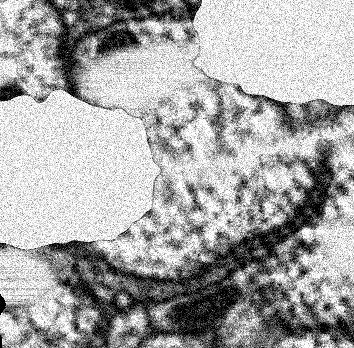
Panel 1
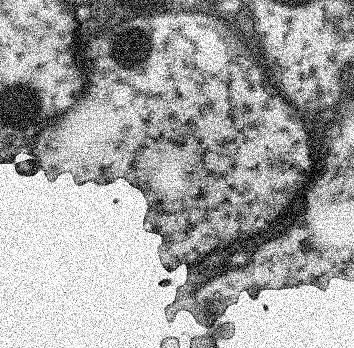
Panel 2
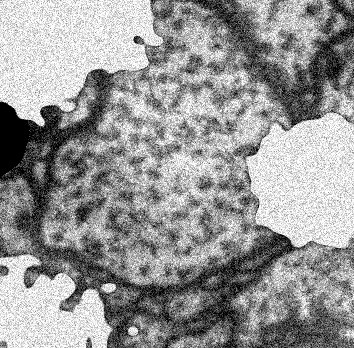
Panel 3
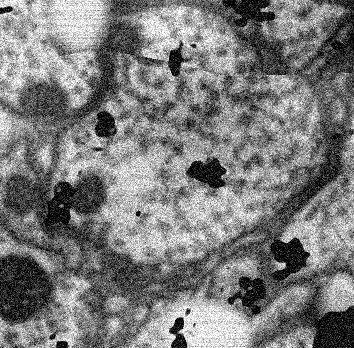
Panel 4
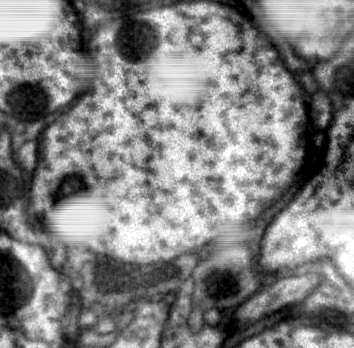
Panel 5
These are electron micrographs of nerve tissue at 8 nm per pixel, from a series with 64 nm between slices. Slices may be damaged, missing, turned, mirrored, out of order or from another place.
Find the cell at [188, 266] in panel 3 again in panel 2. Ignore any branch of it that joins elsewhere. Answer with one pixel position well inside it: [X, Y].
[182, 146]

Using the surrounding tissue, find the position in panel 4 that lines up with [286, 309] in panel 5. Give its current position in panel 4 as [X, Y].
[304, 309]

